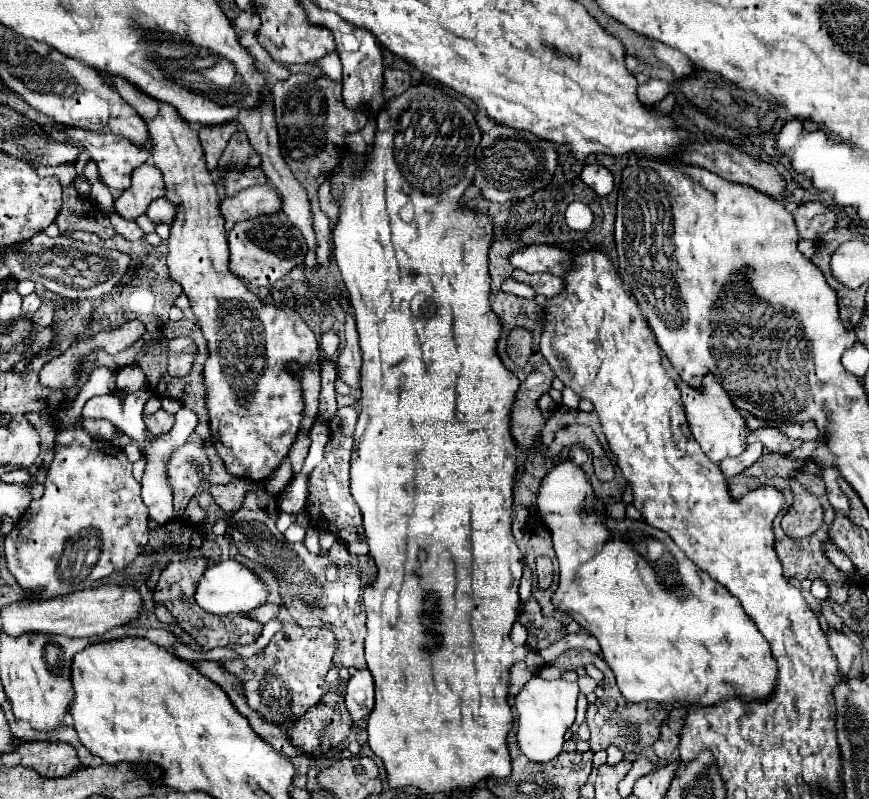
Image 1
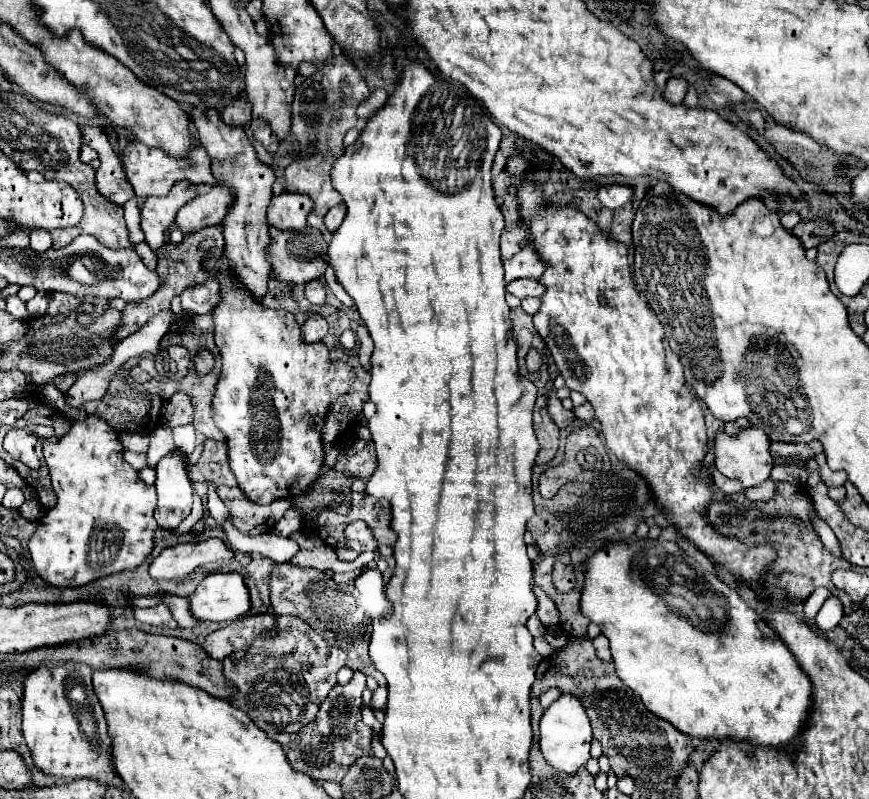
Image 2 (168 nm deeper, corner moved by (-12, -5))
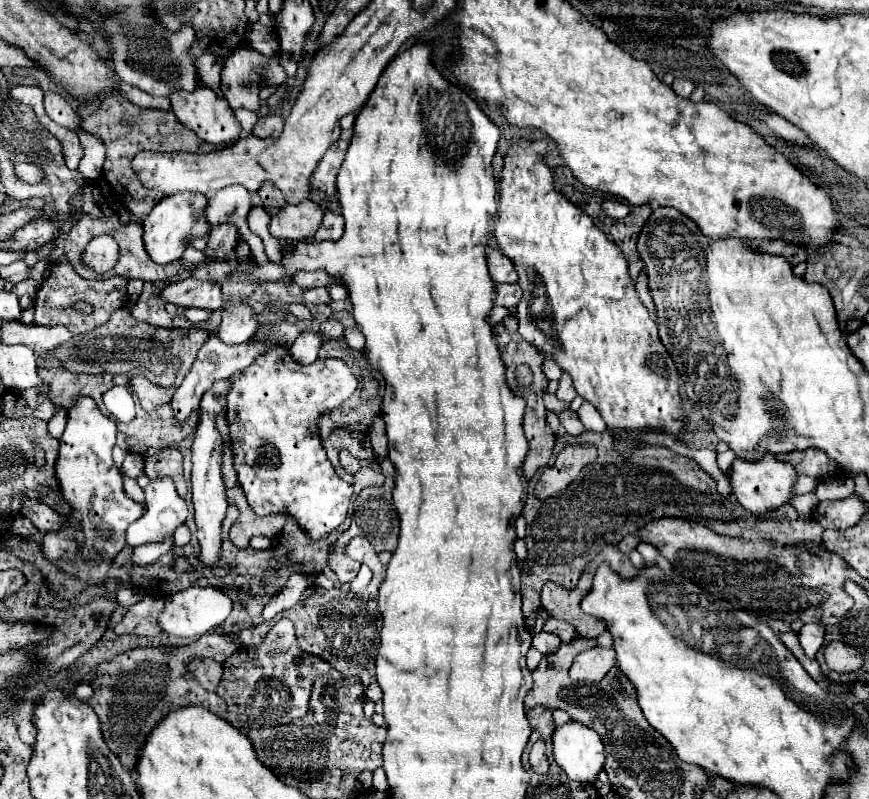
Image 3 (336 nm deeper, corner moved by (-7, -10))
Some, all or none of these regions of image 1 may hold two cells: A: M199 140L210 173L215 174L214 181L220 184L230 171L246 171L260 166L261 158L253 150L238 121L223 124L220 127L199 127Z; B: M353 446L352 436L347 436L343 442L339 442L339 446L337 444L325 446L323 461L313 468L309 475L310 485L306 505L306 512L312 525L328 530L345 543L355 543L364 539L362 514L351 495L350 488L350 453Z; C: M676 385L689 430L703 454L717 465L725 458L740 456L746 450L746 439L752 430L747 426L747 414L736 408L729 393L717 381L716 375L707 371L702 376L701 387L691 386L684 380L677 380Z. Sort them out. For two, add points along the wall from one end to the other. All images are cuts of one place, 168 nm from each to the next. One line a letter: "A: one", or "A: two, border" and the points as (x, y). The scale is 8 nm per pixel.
A: two, border (239, 130), (228, 140), (218, 159), (214, 172)
B: one
C: one

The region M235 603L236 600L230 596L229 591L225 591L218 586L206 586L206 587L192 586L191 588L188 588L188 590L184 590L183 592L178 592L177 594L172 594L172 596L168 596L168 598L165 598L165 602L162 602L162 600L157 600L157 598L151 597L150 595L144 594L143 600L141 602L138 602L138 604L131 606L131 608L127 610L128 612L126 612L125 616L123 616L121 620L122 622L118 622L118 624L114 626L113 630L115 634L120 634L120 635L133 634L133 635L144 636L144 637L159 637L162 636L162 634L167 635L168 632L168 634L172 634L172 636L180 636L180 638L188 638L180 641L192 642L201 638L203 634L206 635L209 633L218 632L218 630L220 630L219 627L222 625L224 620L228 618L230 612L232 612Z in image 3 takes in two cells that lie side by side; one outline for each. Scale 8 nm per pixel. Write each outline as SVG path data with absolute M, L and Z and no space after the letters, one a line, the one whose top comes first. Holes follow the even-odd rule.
M192 586L188 590L165 598L165 608L161 611L157 622L164 635L168 632L172 636L188 638L180 641L192 642L201 638L203 634L218 632L219 627L232 612L235 603L236 600L230 596L229 591L218 586Z
M143 595L143 600L131 606L113 630L115 634L133 634L144 637L162 636L163 630L157 619L165 608L165 602L150 595Z

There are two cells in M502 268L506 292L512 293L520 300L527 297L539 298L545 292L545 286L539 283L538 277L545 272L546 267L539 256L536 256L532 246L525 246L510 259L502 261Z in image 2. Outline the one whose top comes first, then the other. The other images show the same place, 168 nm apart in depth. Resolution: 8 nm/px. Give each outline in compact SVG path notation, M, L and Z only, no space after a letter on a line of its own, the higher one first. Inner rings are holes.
M525 246L510 259L502 261L502 268L504 268L506 284L516 281L516 279L538 280L546 269L539 256L536 256L532 246Z
M516 279L509 284L506 284L506 292L512 293L520 300L527 297L541 297L545 292L545 286L542 286L538 280L535 279Z

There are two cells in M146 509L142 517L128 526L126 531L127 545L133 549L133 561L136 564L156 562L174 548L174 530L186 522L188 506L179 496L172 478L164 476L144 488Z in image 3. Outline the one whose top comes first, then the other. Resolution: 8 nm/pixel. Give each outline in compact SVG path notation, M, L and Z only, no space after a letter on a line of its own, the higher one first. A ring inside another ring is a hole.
M164 476L144 488L146 509L142 517L128 526L127 545L134 549L147 542L162 541L186 522L188 506L179 496L172 478Z
M173 533L165 536L162 541L147 542L133 549L133 561L136 564L156 562L164 554L174 548Z

